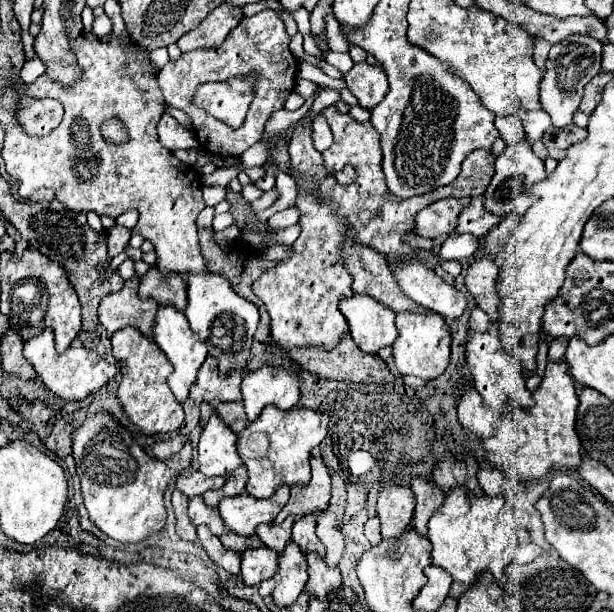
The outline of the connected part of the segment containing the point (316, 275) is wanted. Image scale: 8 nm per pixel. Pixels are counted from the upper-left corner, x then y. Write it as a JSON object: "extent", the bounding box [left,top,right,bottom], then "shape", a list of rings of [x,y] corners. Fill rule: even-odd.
{"extent":[253,106,495,352],"shape":[[[333,106],[325,108],[325,118],[331,126],[333,132],[333,144],[329,150],[323,152],[323,166],[327,168],[327,176],[317,180],[317,190],[311,196],[305,188],[299,186],[297,174],[291,168],[291,158],[289,158],[289,142],[285,138],[275,138],[269,142],[269,158],[283,170],[287,172],[295,182],[297,182],[297,202],[295,208],[301,212],[299,224],[301,224],[301,236],[295,240],[293,244],[293,254],[285,260],[279,260],[275,268],[265,270],[255,282],[253,282],[253,292],[257,298],[263,300],[269,316],[271,316],[271,342],[275,346],[279,346],[281,350],[289,352],[293,348],[305,348],[305,346],[317,346],[317,348],[325,348],[331,350],[339,344],[339,340],[349,332],[347,328],[347,320],[343,320],[343,314],[339,312],[339,302],[341,298],[351,298],[351,274],[343,264],[343,242],[347,242],[349,238],[353,238],[357,244],[369,246],[377,252],[381,252],[383,256],[403,262],[409,260],[417,254],[417,248],[413,248],[411,244],[407,244],[403,240],[405,234],[415,232],[415,214],[423,208],[427,208],[429,204],[443,200],[443,198],[465,198],[465,196],[479,196],[485,192],[487,184],[491,182],[493,176],[493,162],[495,156],[491,152],[473,152],[471,156],[467,156],[467,160],[463,162],[463,170],[459,174],[459,180],[455,180],[455,184],[449,184],[447,188],[439,188],[435,192],[417,196],[417,198],[407,198],[407,200],[399,200],[395,196],[391,196],[391,192],[387,192],[385,186],[385,176],[381,170],[381,148],[379,148],[379,134],[375,132],[375,128],[371,128],[369,122],[359,124],[355,122],[351,116],[347,114],[339,114]],[[345,164],[353,164],[359,172],[359,178],[355,180],[355,184],[349,186],[341,186],[335,180],[335,172],[341,172],[341,166]]]}

